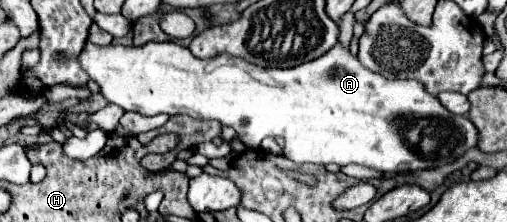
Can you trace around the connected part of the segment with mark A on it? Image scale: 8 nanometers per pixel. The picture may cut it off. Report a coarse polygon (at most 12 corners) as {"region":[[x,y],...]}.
{"region":[[176,42],[96,46],[108,102],[282,136],[296,164],[436,168],[420,118],[478,130],[336,44],[294,68]]}

